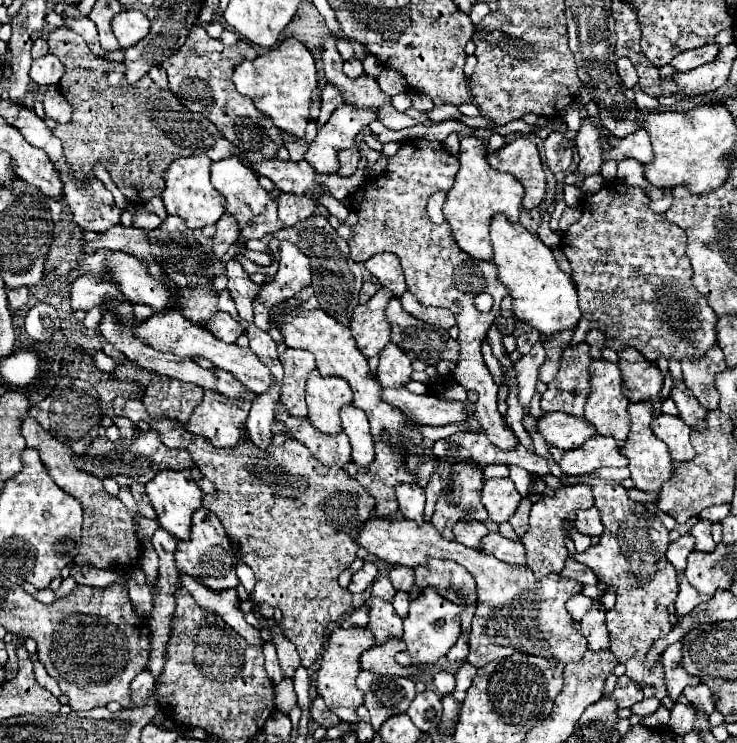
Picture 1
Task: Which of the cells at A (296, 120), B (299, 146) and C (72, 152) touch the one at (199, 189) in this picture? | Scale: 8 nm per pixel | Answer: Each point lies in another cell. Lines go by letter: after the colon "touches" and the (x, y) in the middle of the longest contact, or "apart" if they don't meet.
A: apart
B: apart
C: touches (181, 158)

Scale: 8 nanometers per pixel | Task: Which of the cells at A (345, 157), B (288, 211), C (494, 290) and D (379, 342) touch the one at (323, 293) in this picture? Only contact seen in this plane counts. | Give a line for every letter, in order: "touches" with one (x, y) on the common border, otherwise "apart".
A: apart
B: touches (299, 220)
C: touches (350, 253)
D: touches (352, 313)

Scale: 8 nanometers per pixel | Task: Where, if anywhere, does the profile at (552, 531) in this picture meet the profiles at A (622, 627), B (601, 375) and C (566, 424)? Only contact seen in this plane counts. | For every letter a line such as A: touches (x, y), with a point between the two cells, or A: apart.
A: touches (591, 491)
B: apart
C: apart

